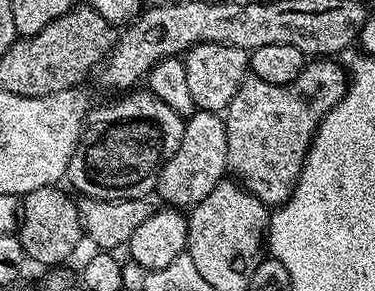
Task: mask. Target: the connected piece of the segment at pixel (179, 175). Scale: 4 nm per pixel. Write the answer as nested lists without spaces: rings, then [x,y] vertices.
[[[196,109],[183,123],[183,135],[181,144],[177,144],[177,152],[173,152],[173,156],[169,156],[169,160],[161,168],[157,194],[171,208],[196,206],[198,202],[205,200],[205,196],[209,196],[209,192],[213,192],[213,188],[217,188],[219,182],[224,181],[229,170],[228,156],[226,121],[214,110]]]

